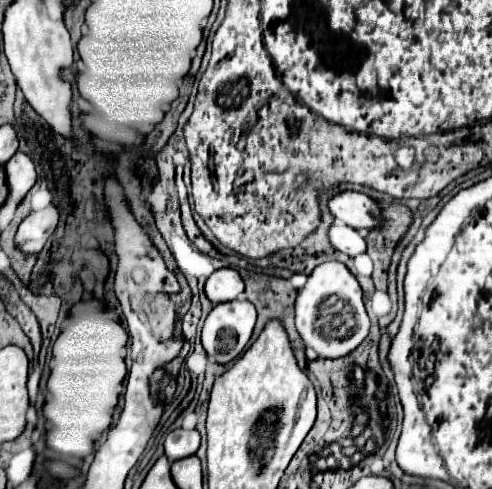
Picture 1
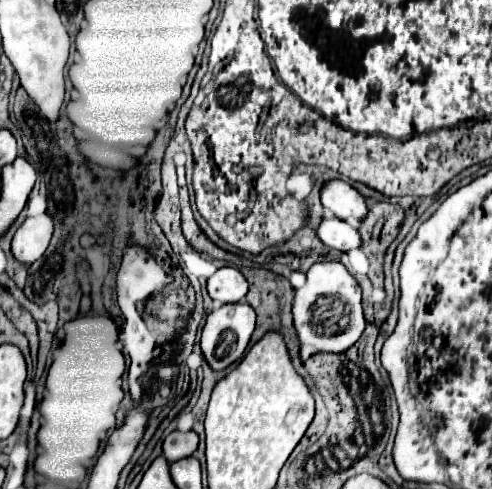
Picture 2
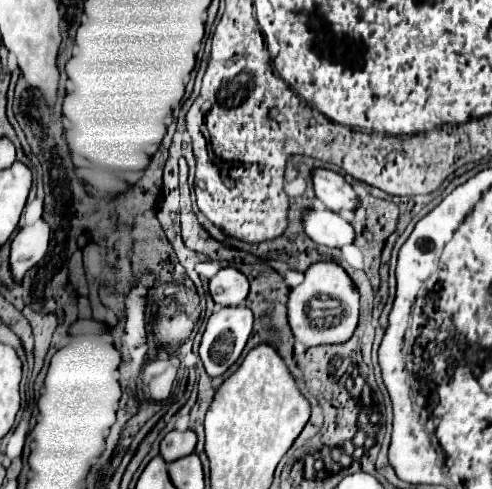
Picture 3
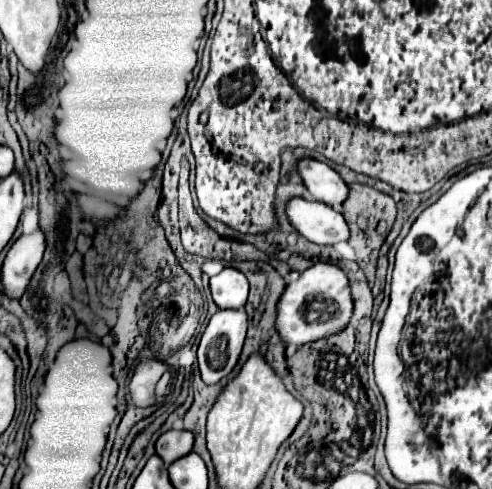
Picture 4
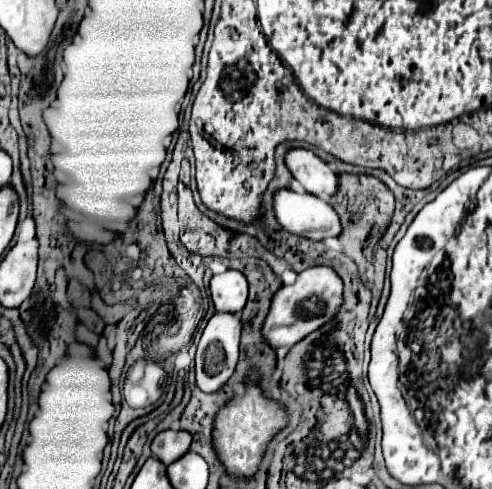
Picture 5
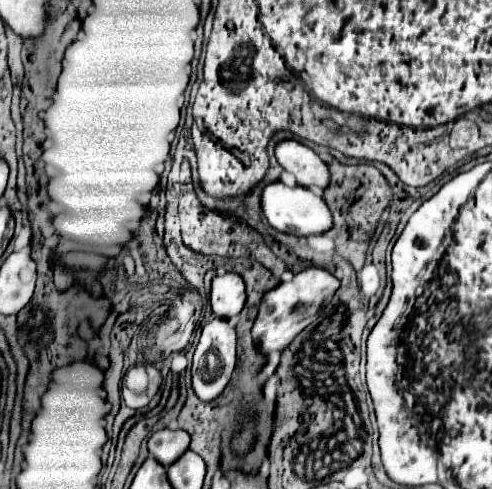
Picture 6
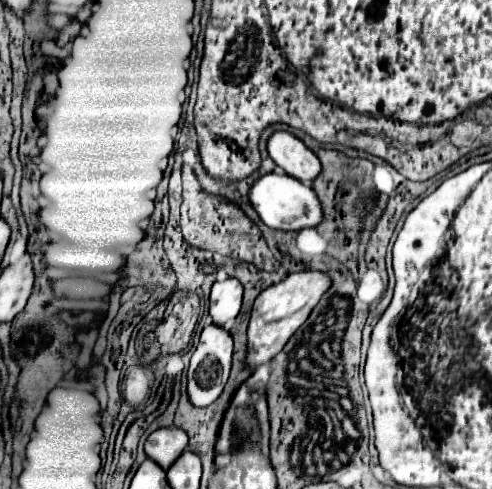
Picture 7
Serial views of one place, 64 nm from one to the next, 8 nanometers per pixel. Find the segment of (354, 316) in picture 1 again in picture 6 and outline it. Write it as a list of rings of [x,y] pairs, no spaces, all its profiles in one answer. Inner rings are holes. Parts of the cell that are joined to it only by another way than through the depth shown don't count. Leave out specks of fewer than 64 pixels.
[[[306,268],[294,276],[292,282],[282,282],[278,288],[264,296],[264,308],[260,308],[260,316],[252,328],[252,336],[262,350],[262,354],[270,356],[276,350],[284,350],[290,342],[310,324],[314,324],[322,308],[332,302],[336,290],[340,288],[340,280],[322,268]]]

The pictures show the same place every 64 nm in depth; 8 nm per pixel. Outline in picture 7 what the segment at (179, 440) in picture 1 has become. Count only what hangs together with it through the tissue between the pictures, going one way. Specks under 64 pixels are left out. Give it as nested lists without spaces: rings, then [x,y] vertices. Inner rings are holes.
[[[160,428],[152,432],[144,444],[144,450],[148,458],[156,460],[164,470],[170,468],[170,464],[186,450],[188,446],[188,434],[180,428]]]

